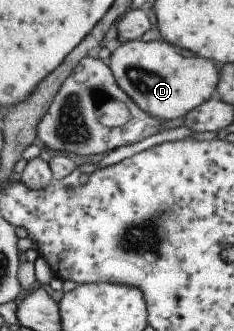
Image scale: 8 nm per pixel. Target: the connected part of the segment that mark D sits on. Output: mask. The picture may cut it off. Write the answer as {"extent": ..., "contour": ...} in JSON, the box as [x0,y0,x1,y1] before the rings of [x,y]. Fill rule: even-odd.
{"extent":[106,40,218,119],"contour":[[[130,40],[116,47],[106,59],[116,85],[148,115],[166,119],[183,117],[191,109],[214,97],[218,66],[199,56],[184,57],[172,45],[160,40]]]}

